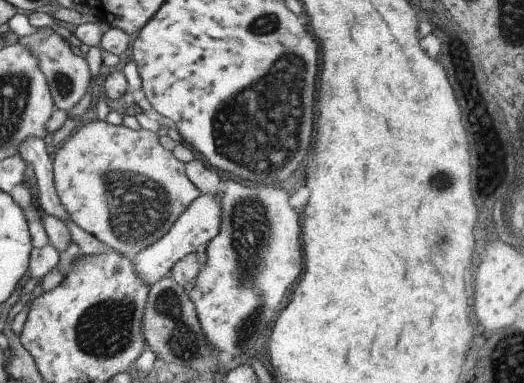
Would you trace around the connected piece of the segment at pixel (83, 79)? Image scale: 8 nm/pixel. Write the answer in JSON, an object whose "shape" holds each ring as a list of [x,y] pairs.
{"shape":[[[50,26],[37,28],[37,32],[17,38],[17,44],[21,44],[23,48],[27,48],[27,52],[31,52],[37,62],[39,62],[39,70],[45,76],[45,82],[49,87],[52,101],[55,108],[67,113],[87,92],[89,84],[91,84],[91,72],[85,59],[81,56],[73,54],[69,45],[61,36],[57,35]]]}

